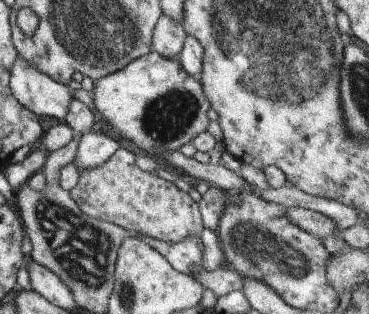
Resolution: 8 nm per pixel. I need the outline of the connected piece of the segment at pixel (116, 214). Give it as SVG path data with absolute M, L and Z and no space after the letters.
M117 148L105 163L84 169L68 194L85 215L165 243L199 236L203 229L198 203L187 192L178 190L173 182L139 169L133 152L126 148Z

